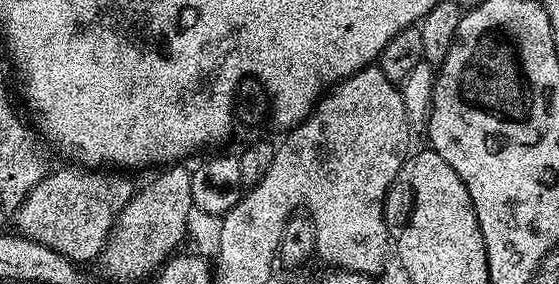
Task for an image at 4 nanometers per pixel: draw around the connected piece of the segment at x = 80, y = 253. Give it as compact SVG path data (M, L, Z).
M77 166L71 171L47 175L18 207L17 230L79 265L85 265L89 259L97 260L113 229L114 220L135 195L136 186L126 175L129 174L114 169L79 169Z

